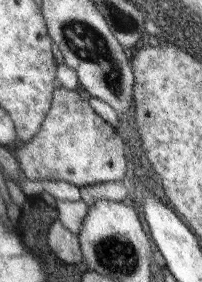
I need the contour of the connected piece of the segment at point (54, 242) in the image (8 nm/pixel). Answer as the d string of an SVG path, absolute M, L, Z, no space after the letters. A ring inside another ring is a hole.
M58 220L48 230L48 245L64 263L79 264L84 261L79 238Z

